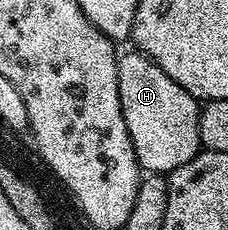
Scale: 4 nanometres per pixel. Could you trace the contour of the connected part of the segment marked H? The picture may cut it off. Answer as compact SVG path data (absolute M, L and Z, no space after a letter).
M138 50L122 53L117 66L117 94L121 94L121 114L125 114L125 126L129 128L129 138L133 142L135 157L140 169L147 174L170 174L177 166L185 166L201 150L199 143L200 101L177 86L157 62L144 56Z

